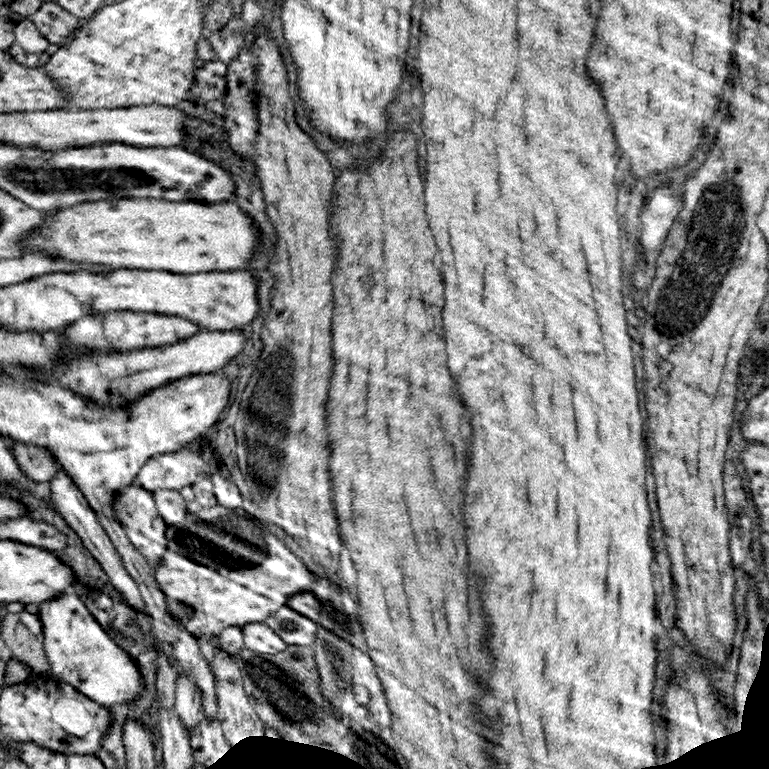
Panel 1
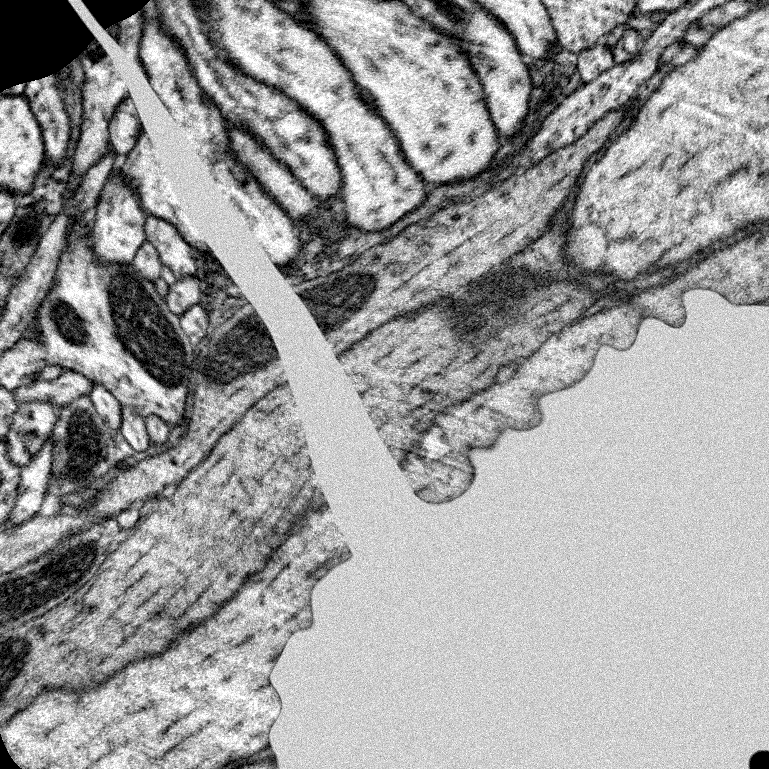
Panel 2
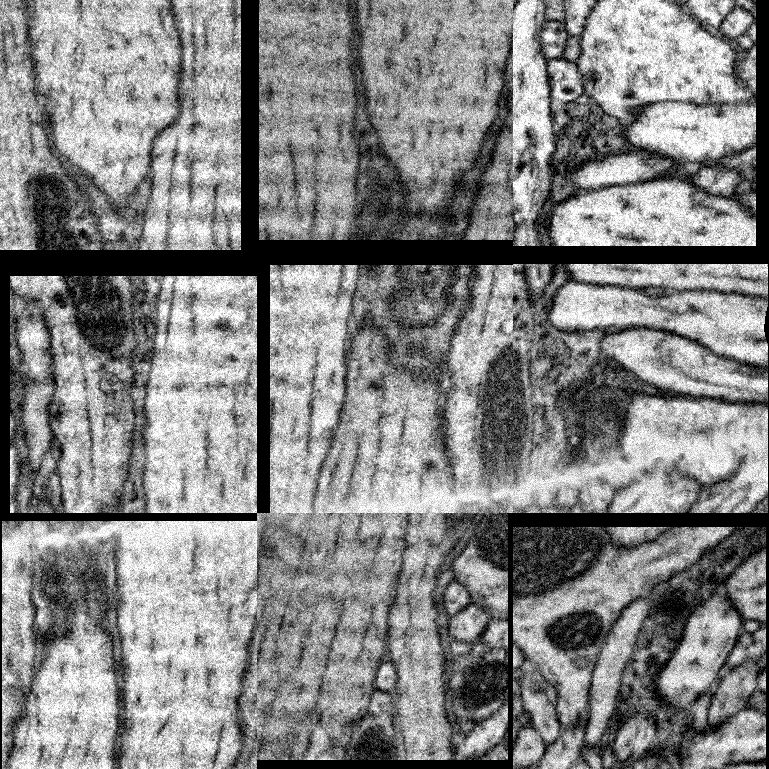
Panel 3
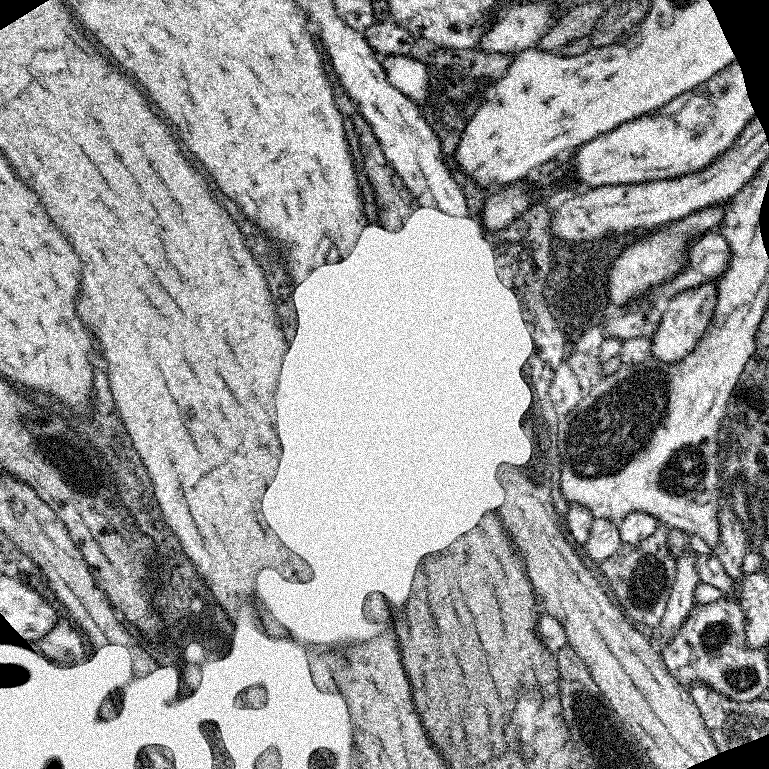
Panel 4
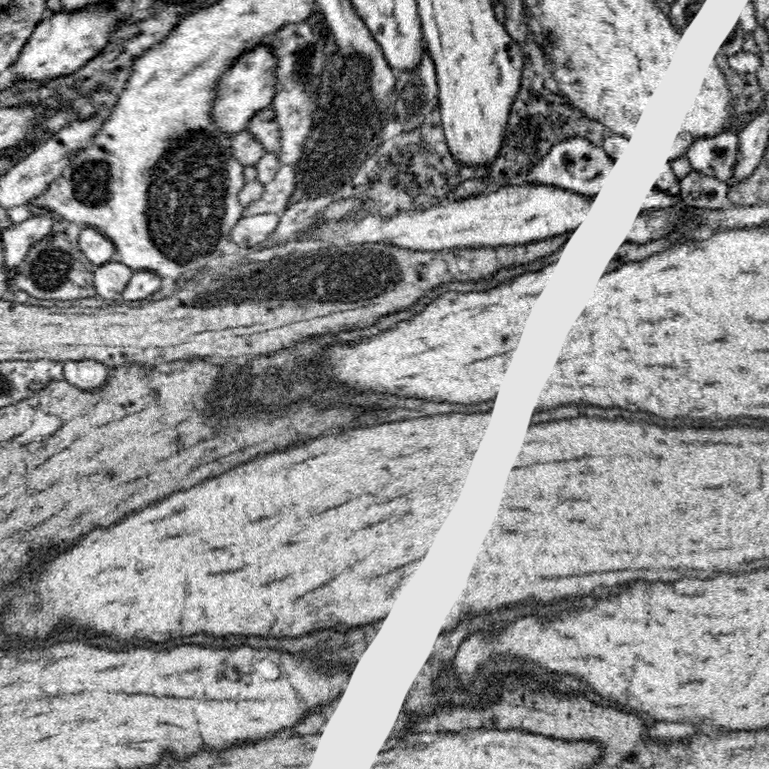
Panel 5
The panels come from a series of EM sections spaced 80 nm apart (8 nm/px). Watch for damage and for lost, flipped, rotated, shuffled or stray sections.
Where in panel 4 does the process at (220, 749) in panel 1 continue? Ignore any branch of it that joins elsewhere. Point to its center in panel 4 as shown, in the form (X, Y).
(731, 548)

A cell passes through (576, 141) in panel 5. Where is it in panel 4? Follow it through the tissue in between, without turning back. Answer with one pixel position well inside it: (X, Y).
(406, 74)

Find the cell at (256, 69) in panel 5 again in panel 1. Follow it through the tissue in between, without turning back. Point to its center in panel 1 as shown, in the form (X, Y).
(138, 513)

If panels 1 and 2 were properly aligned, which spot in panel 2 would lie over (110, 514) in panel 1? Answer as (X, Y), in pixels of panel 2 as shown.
(107, 207)

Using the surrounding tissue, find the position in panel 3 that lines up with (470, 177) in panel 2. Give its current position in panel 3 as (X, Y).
(536, 229)

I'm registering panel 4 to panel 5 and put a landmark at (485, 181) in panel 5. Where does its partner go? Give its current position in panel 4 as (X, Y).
(458, 164)

